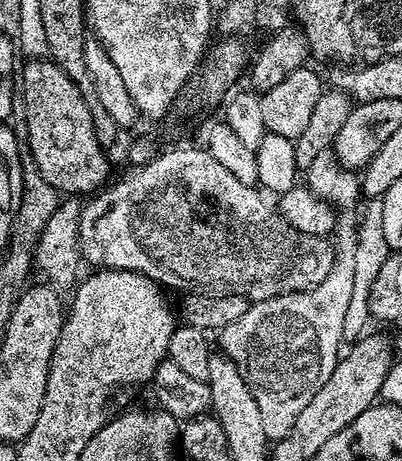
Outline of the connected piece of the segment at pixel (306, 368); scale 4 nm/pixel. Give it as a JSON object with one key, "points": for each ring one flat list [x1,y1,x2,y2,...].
{"points":[[325,152,315,159,307,169,307,188,319,195,323,201,331,203,339,210,334,228,334,260,332,270,318,283,315,289,306,289,302,293,284,293,280,297,271,297,265,301,249,304,246,315,242,319,230,323,230,327,219,330,219,352,223,353,238,367,242,379,246,379,246,387,254,395,258,403,258,412,262,414,262,427,266,431,269,442,275,443,290,435,290,427,298,420,298,414,305,409,310,399,318,395,322,383,330,379,330,371,334,371,336,362,341,356,340,340,346,332,346,307,350,307,350,299,354,297,354,251,356,250,356,234,358,232,358,213,352,210,356,200,362,197,362,181,355,172,341,167,331,152]]}

